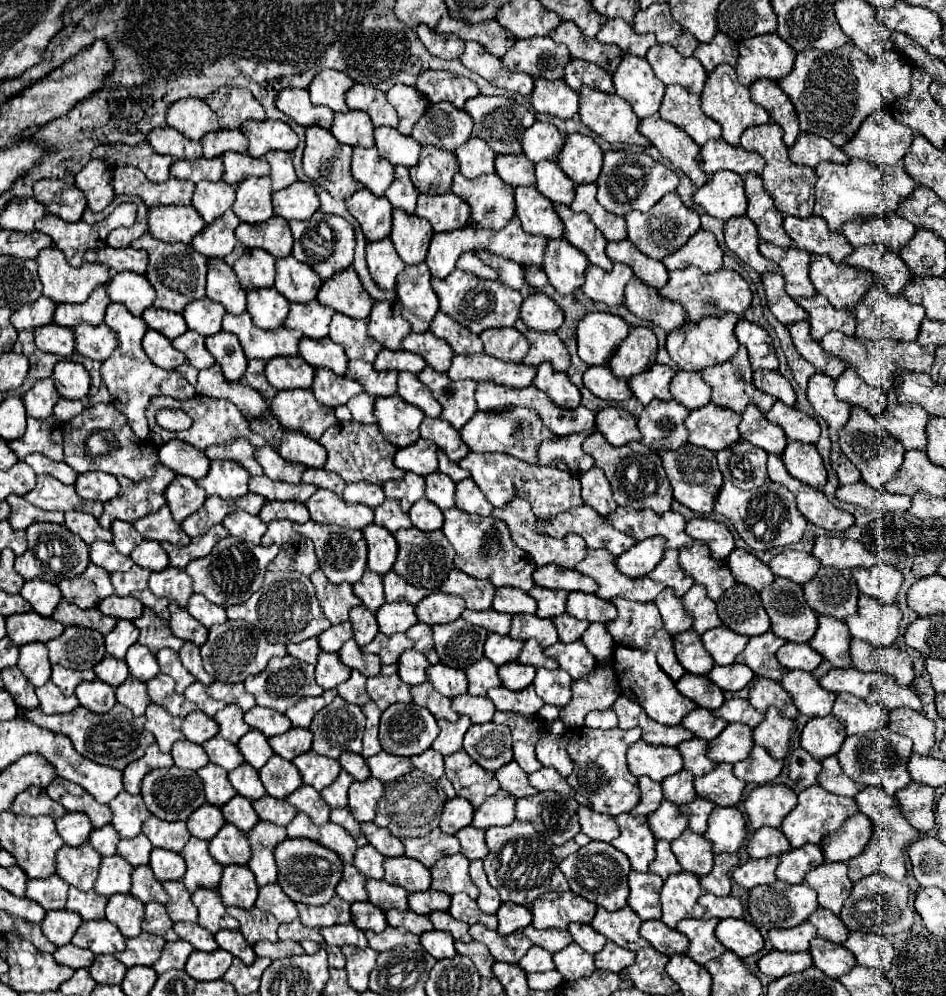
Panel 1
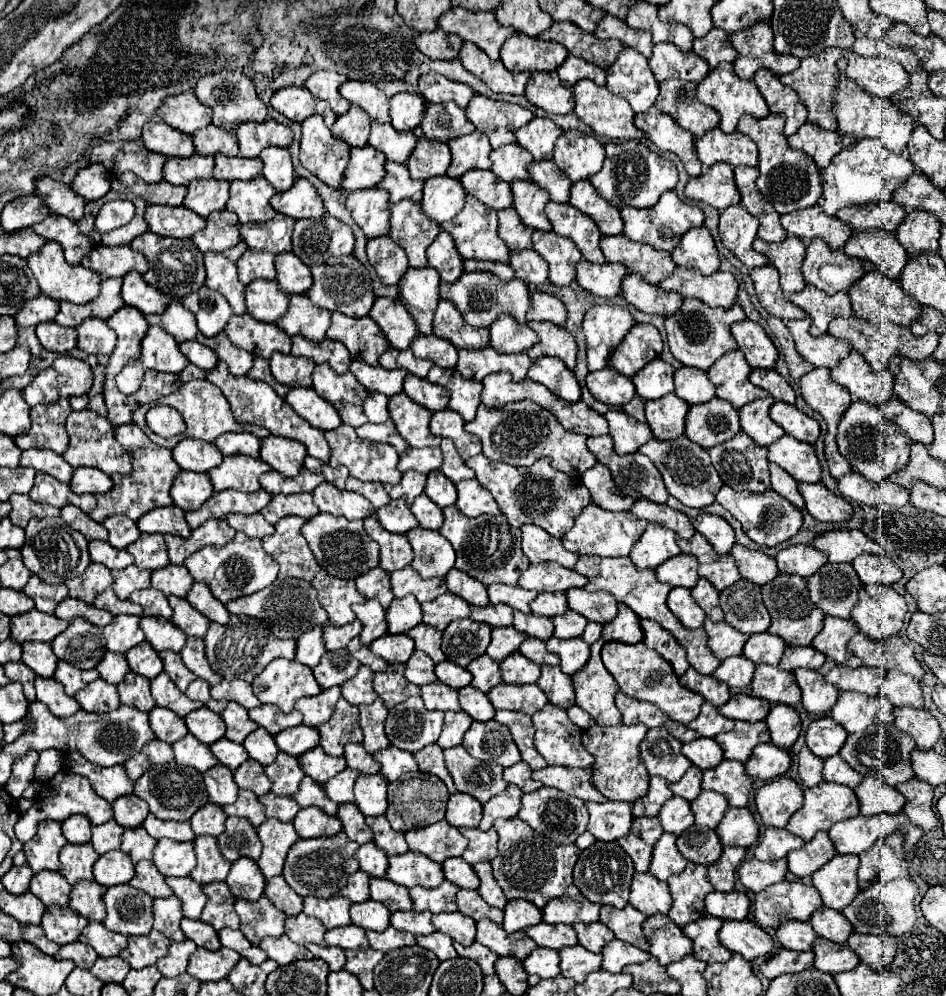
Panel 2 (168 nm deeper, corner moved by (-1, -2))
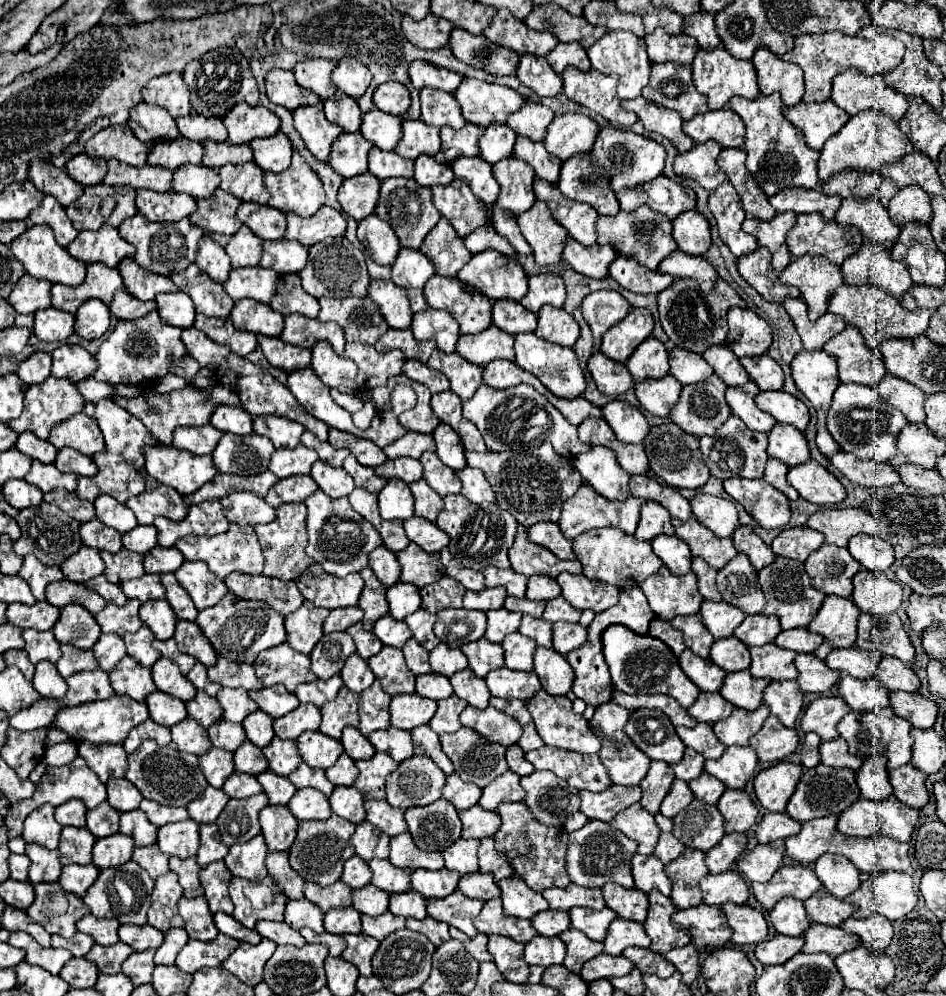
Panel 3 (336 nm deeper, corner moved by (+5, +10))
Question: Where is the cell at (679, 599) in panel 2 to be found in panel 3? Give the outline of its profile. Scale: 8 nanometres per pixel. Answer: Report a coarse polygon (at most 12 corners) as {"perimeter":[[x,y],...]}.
{"perimeter":[[666,566],[646,578],[650,608],[666,622],[700,612],[694,572]]}

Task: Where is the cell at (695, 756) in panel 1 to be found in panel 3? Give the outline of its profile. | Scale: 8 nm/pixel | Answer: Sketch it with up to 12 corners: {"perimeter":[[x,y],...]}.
{"perimeter":[[712,724],[678,726],[688,748],[704,758],[720,758],[726,746],[712,732]]}

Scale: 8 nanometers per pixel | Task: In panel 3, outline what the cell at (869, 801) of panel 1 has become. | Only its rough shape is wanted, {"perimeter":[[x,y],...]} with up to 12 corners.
{"perimeter":[[870,756],[858,770],[862,796],[892,794],[886,756]]}

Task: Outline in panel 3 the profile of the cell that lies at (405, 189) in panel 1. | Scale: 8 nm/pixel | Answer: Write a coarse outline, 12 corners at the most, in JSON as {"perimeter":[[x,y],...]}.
{"perimeter":[[372,148],[370,172],[380,180],[414,176],[414,160]]}

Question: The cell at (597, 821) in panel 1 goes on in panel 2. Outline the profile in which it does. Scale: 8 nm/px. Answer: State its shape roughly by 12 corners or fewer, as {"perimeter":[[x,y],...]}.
{"perimeter":[[588,802],[588,832],[602,842],[632,826],[632,804]]}

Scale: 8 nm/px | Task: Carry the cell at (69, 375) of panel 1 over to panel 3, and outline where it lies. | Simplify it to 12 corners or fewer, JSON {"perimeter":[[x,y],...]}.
{"perimeter":[[82,346],[52,352],[52,376],[80,382],[98,368]]}

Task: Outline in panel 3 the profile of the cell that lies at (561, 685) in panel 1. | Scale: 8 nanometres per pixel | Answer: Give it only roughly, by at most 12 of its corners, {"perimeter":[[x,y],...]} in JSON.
{"perimeter":[[538,646],[534,672],[542,688],[566,696],[574,670],[554,648]]}

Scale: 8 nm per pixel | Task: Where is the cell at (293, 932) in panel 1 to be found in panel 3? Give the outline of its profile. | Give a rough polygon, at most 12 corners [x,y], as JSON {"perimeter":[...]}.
{"perimeter":[[306,898],[286,904],[286,924],[324,932],[324,912]]}

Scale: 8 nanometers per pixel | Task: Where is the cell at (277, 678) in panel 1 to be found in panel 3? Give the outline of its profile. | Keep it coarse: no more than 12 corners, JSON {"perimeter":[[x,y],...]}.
{"perimeter":[[280,644],[260,652],[254,668],[264,686],[294,692],[316,680],[310,658]]}

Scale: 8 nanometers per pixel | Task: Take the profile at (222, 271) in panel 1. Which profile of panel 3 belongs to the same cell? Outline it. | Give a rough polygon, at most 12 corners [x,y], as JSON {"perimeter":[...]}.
{"perimeter":[[210,236],[200,240],[196,264],[218,284],[232,270],[230,256]]}

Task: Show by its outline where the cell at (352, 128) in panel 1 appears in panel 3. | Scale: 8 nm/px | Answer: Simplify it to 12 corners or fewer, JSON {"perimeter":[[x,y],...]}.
{"perimeter":[[336,92],[324,100],[324,114],[346,132],[358,132],[360,108],[354,98]]}

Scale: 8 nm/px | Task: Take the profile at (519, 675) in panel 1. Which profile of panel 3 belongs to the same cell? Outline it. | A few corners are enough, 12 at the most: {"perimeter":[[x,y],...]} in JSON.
{"perimeter":[[512,632],[502,642],[506,668],[532,670],[534,640]]}

